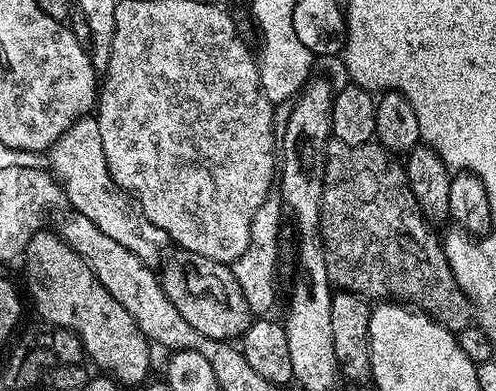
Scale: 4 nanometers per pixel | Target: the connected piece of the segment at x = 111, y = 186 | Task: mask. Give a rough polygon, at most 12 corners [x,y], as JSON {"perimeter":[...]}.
{"perimeter":[[97,118],[48,148],[64,199],[154,265],[172,240],[110,176]]}

